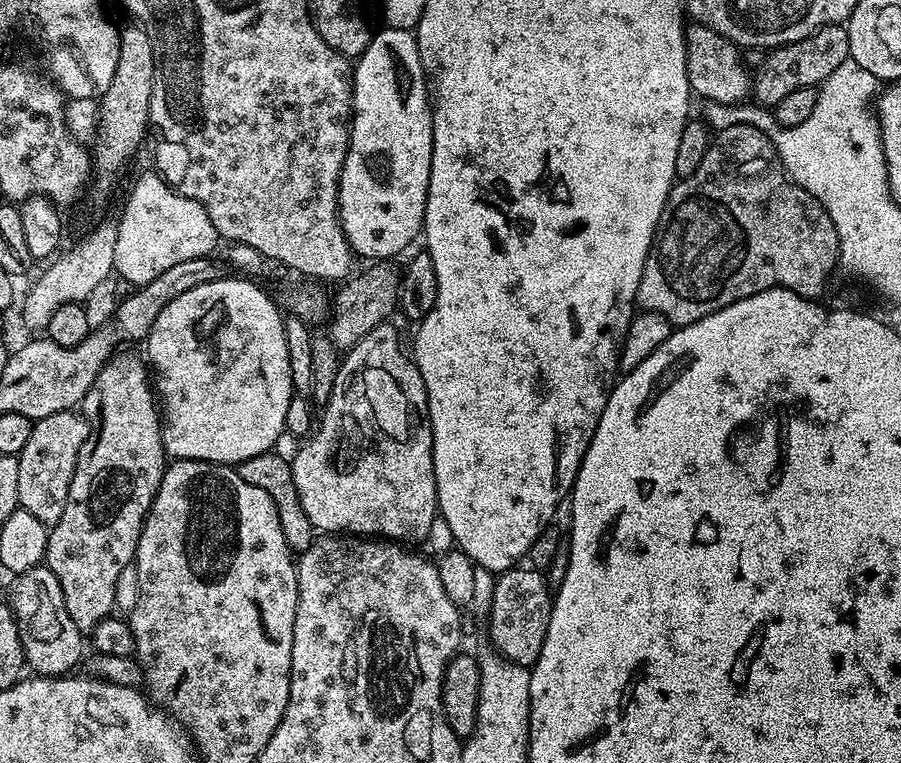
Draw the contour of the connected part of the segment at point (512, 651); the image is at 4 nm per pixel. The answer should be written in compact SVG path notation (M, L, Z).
M513 566L496 576L490 610L486 613L491 647L510 662L531 666L546 642L554 592L548 588L545 573L531 566Z

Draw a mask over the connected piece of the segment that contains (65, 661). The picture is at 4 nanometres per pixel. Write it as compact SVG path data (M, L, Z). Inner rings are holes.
M47 566L19 573L12 584L10 607L24 641L24 659L31 662L31 671L41 676L62 676L73 671L86 648L86 640L74 626L74 618L66 610L58 578ZM32 661L34 664L32 666Z

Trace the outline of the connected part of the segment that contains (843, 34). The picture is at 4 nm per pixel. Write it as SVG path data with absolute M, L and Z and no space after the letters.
M827 24L798 42L771 49L752 76L751 95L755 103L774 106L794 90L816 88L823 84L826 78L830 78L830 74L834 74L834 70L838 70L838 66L842 66L842 62L849 60L850 38L847 32L844 24Z

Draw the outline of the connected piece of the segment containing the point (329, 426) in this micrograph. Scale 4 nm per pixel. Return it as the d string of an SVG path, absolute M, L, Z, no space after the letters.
M392 322L374 326L357 344L343 353L340 369L334 380L333 393L328 403L323 405L318 416L318 430L301 443L298 454L292 459L294 474L294 490L298 490L298 502L302 502L302 510L306 510L306 518L310 518L313 529L320 534L355 534L360 538L383 538L389 542L408 542L404 540L424 540L432 532L432 523L437 523L436 479L434 478L434 454L432 453L432 423L428 417L428 395L422 382L422 374L415 366L413 357L400 349L400 336Z

